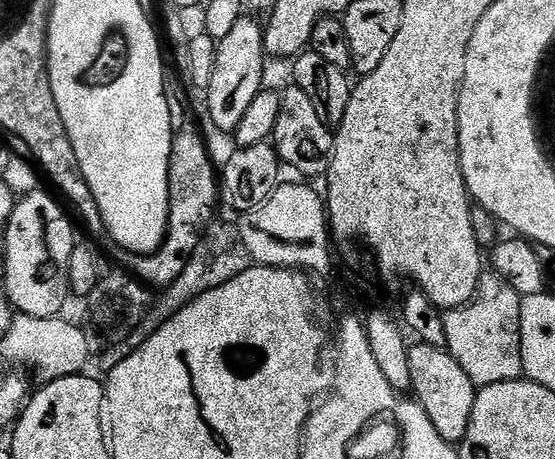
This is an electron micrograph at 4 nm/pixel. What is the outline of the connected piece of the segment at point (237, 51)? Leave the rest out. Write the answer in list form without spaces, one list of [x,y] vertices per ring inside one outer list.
[[[241,17],[238,25],[234,25],[234,29],[230,29],[230,33],[217,42],[214,73],[206,88],[206,95],[208,115],[218,130],[235,132],[238,121],[242,121],[246,109],[250,109],[250,101],[258,97],[265,86],[264,59],[266,60],[263,26],[248,17]]]

